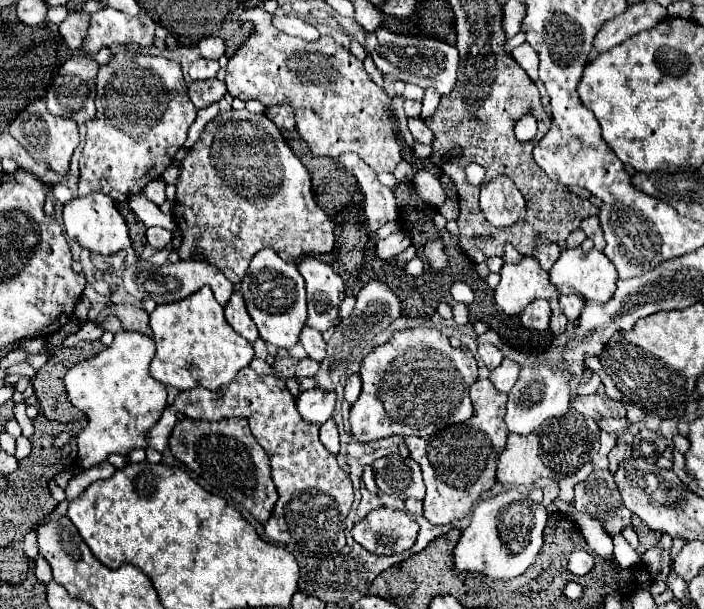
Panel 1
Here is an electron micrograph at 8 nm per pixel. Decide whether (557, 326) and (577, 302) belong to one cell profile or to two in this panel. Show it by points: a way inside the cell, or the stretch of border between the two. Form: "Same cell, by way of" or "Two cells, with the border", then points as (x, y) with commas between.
Two cells, with the border (558, 298), (561, 311), (565, 314), (565, 317), (567, 317), (567, 319), (571, 323)

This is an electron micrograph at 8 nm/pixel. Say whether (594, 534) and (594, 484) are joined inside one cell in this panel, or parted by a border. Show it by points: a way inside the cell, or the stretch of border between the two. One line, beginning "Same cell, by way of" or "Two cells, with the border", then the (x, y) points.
Two cells, with the border (573, 500), (575, 507), (579, 511), (590, 513), (593, 517), (598, 517), (599, 521), (602, 521), (603, 527), (606, 528), (607, 533), (612, 536)

